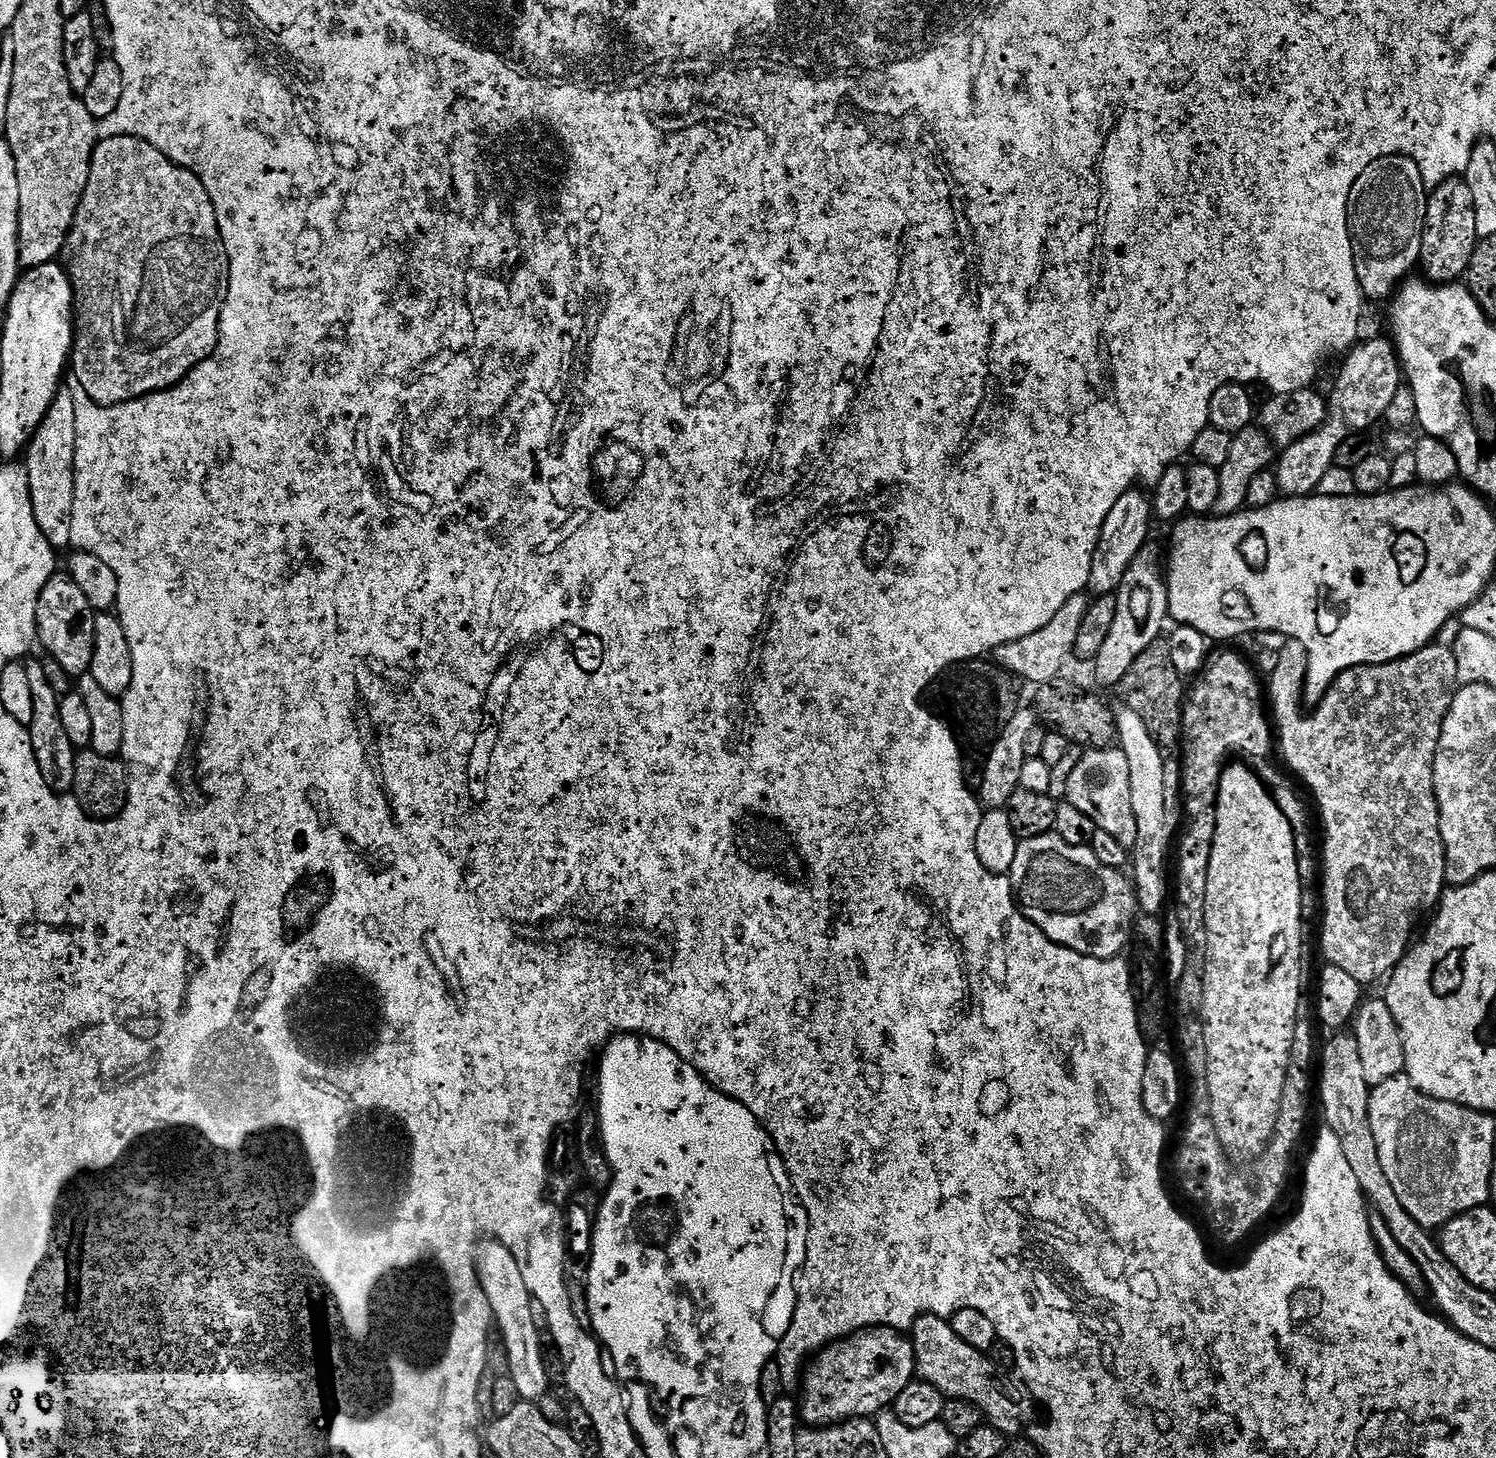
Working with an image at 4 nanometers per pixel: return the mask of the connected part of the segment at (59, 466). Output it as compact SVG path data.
M61 390L48 408L42 422L26 445L30 480L30 496L33 499L34 517L42 534L57 550L70 545L71 518L74 509L74 478L76 467L76 439L78 438L78 414L74 414L74 398L71 391Z

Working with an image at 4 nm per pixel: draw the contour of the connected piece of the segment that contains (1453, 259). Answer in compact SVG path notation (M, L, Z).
M1460 178L1444 181L1427 197L1427 220L1422 238L1419 267L1433 285L1452 286L1459 278L1467 277L1468 267L1478 243L1476 207L1471 184Z

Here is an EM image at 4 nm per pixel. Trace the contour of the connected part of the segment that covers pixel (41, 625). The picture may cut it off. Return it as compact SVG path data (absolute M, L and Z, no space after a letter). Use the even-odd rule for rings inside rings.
M68 574L54 575L38 598L36 635L39 647L44 647L68 676L87 677L91 673L97 615Z

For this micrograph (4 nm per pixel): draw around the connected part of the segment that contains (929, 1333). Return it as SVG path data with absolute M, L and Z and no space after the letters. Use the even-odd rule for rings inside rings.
M922 1315L910 1329L910 1339L916 1355L916 1376L925 1384L939 1390L949 1400L965 1400L983 1414L985 1421L993 1424L1004 1438L1016 1438L1028 1424L1029 1401L1016 1393L1012 1384L1007 1384L996 1373L992 1356L966 1346L954 1332L951 1321L938 1315Z

